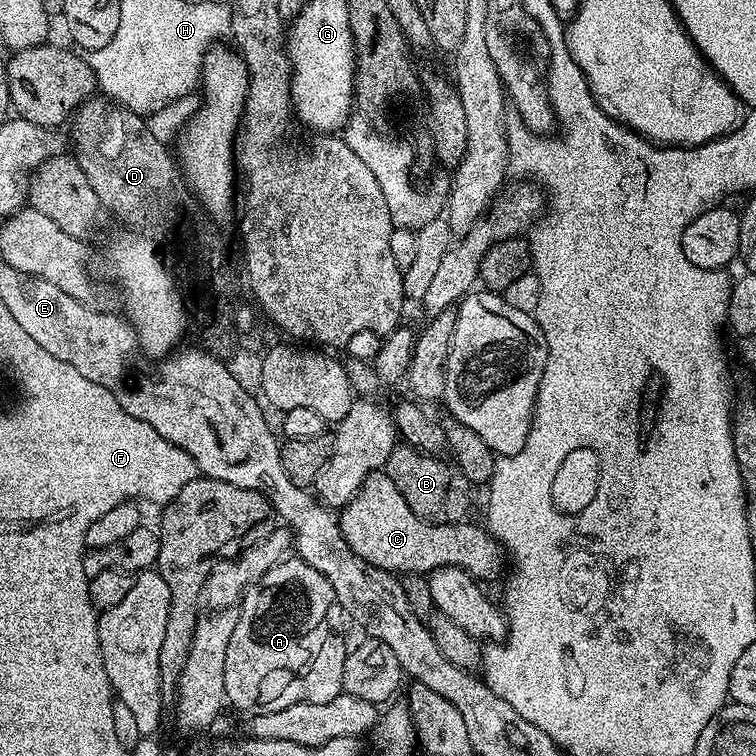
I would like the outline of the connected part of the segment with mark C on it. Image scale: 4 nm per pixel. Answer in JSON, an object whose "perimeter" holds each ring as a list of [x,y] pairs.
{"perimeter":[[[387,471],[370,473],[351,502],[339,509],[338,519],[346,546],[375,568],[393,574],[427,574],[436,568],[463,568],[477,582],[505,575],[506,553],[487,527],[479,528],[469,522],[432,524],[424,520],[406,506],[406,498],[390,482]]]}

